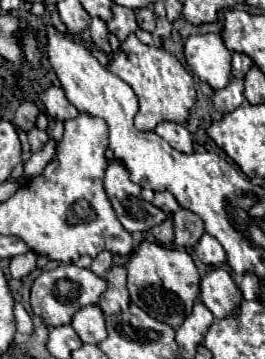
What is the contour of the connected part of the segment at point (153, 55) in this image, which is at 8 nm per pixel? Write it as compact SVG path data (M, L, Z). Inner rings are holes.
M130 34L124 42L120 42L120 50L112 54L110 64L106 66L112 74L120 76L138 96L140 110L134 118L138 130L154 130L154 126L162 120L186 122L190 108L196 98L194 78L184 70L174 54L160 46L142 44L134 34Z

